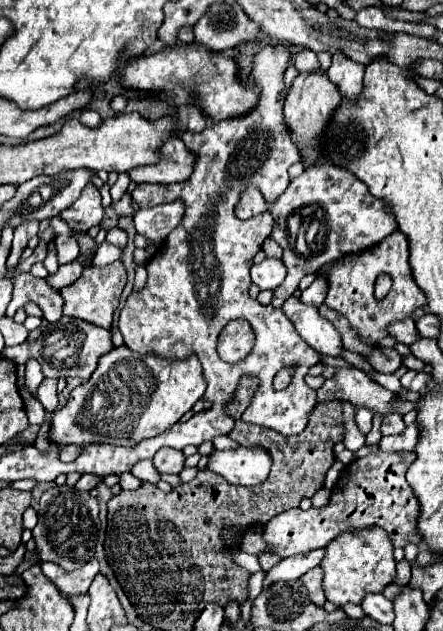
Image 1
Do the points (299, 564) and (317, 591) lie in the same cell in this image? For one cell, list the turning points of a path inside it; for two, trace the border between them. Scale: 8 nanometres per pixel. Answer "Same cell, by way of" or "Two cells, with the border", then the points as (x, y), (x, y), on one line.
Two cells, with the border (301, 580), (301, 578), (308, 571), (310, 571), (310, 569), (315, 569), (316, 567), (320, 566)

